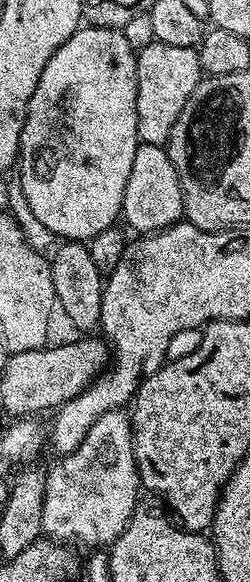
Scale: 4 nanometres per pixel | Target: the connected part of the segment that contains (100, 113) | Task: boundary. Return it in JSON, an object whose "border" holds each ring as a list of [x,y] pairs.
{"border":[[[94,26],[80,27],[64,44],[49,58],[45,70],[41,70],[41,78],[37,82],[37,90],[33,90],[33,98],[29,98],[29,106],[25,114],[25,126],[21,130],[19,143],[19,159],[17,175],[24,184],[25,197],[29,209],[34,216],[47,226],[55,238],[64,241],[78,240],[90,242],[101,230],[112,227],[120,219],[125,198],[125,182],[129,182],[129,170],[133,170],[133,154],[137,154],[141,143],[137,134],[137,78],[135,77],[136,53],[129,46],[122,31],[118,28],[96,28]]]}

